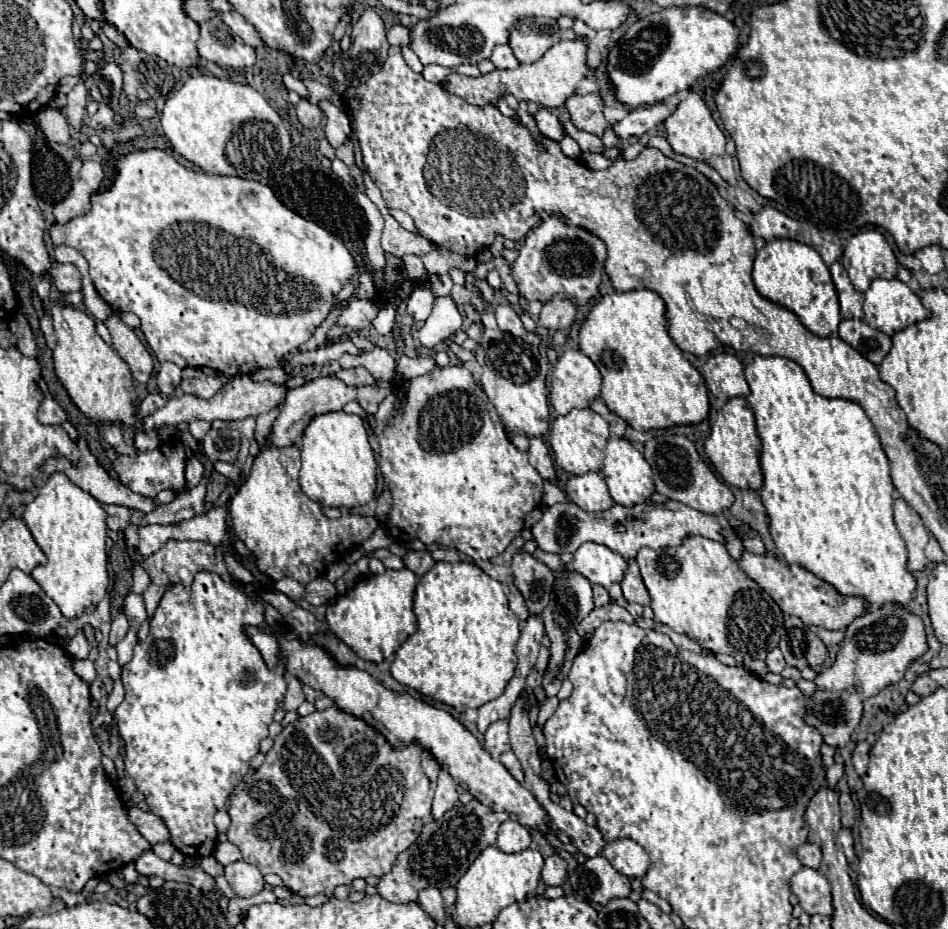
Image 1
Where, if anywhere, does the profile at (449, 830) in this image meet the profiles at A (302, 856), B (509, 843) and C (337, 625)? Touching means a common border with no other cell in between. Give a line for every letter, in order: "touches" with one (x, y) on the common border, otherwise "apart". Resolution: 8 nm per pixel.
A: touches (405, 849)
B: touches (498, 829)
C: apart

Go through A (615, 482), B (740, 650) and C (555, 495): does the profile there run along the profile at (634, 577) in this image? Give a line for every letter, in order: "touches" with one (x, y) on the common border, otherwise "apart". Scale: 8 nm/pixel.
A: apart
B: touches (641, 576)
C: apart

